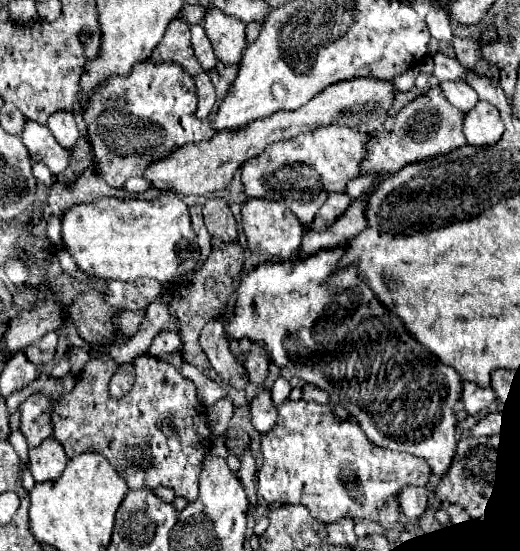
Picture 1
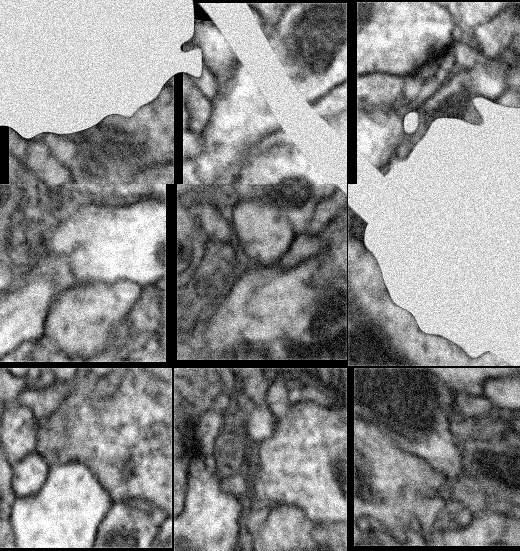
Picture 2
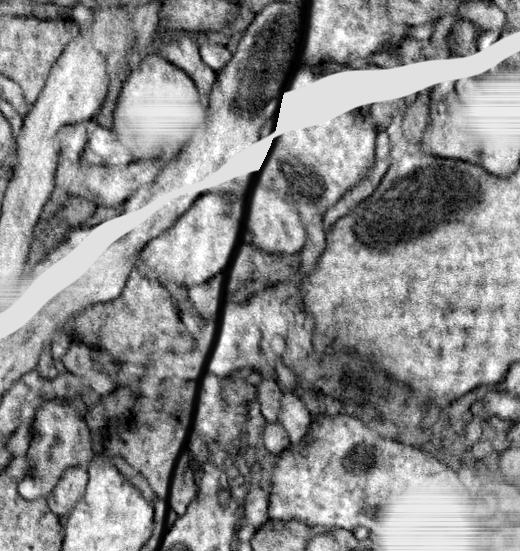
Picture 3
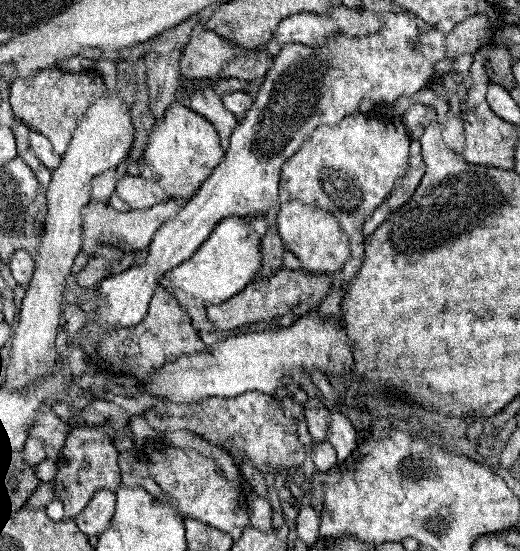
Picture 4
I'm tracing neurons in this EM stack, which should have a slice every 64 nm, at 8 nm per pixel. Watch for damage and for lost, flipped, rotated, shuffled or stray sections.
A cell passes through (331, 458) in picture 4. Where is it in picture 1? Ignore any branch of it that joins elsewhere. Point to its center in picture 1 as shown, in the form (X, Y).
(264, 414)

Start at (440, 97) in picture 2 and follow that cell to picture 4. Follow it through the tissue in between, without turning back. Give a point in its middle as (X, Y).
(490, 142)

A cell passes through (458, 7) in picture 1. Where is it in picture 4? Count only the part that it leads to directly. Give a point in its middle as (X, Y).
(432, 44)

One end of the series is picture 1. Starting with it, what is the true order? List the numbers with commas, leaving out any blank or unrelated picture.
1, 2, 3, 4

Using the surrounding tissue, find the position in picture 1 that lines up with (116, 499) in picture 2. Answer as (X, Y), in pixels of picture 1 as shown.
(134, 487)

